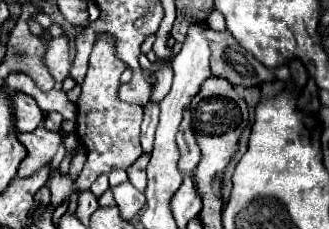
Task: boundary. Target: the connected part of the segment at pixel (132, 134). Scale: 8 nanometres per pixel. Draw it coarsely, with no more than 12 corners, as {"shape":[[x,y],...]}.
{"shape":[[99,33],[77,101],[87,163],[73,183],[55,173],[51,203],[89,189],[143,151],[141,105],[117,99],[127,65]]}

